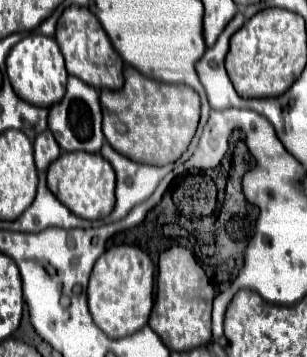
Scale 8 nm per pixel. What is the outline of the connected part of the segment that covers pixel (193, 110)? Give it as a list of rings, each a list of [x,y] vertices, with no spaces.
[[[124,66],[124,86],[120,90],[100,90],[100,102],[104,112],[102,130],[108,144],[126,158],[152,166],[174,162],[188,148],[200,118],[200,98],[192,88],[156,82],[132,66]]]

